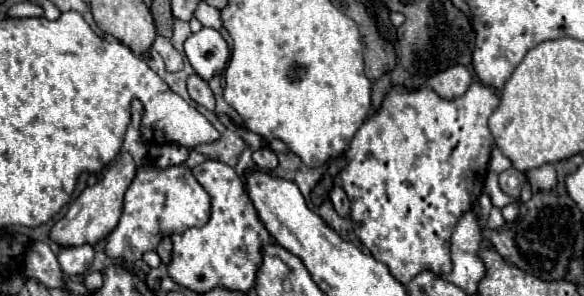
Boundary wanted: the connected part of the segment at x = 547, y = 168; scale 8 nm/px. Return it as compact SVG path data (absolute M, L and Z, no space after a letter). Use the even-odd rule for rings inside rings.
M552 163L542 165L542 167L534 169L534 171L528 171L526 173L526 179L532 185L532 191L534 193L538 193L538 191L552 191L558 185L556 169L554 169Z

